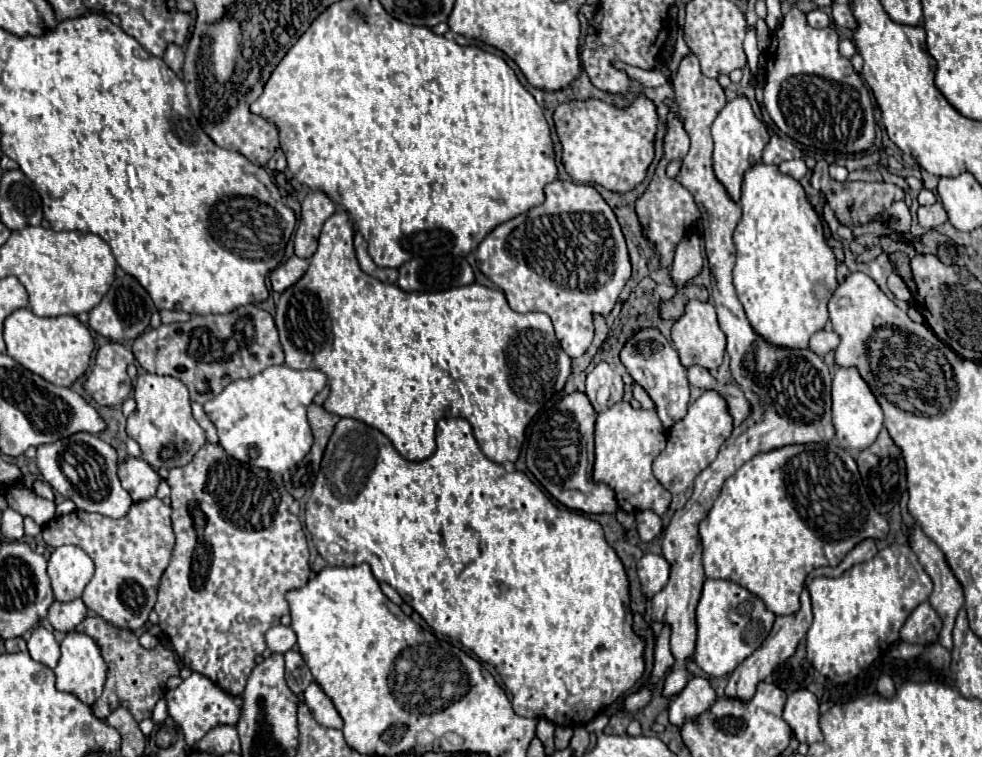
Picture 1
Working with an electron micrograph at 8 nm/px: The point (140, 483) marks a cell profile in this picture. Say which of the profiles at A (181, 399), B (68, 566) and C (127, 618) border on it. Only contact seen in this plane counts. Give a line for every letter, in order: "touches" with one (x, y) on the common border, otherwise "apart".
A: touches (148, 464)
B: apart
C: touches (145, 498)

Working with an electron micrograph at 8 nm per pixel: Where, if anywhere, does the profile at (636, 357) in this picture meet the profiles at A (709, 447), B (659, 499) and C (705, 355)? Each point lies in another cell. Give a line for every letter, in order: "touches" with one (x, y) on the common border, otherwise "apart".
A: touches (680, 419)
B: touches (660, 419)
C: touches (677, 355)

